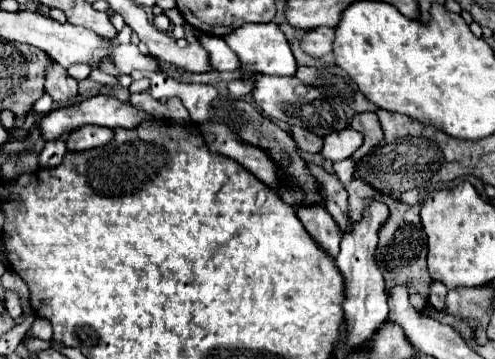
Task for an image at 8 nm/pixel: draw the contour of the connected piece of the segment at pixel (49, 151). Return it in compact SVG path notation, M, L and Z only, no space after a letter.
M59 138L46 142L43 150L39 154L39 168L53 168L61 162L61 158L66 154L66 142Z

